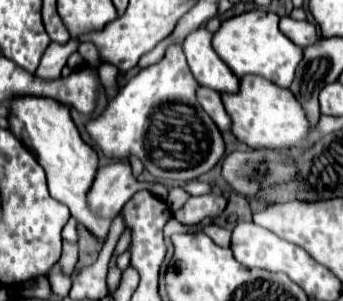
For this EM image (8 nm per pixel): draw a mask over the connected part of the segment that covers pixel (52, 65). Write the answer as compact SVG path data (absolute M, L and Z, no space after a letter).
M75 39L67 41L65 45L49 43L49 49L43 53L41 65L39 65L35 75L37 77L43 77L43 79L57 79L57 77L61 75L61 69L63 69L65 63L67 63L67 57L69 57L73 51L77 51L77 41L75 41Z

